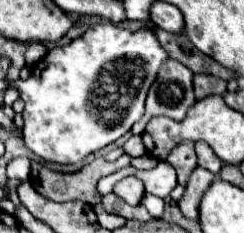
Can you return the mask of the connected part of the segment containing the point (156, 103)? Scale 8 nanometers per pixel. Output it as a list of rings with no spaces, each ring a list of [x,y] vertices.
[[[166,60],[160,66],[154,84],[148,90],[146,112],[142,120],[132,126],[132,134],[142,134],[146,122],[154,116],[168,116],[176,122],[182,122],[188,108],[196,102],[192,78],[194,74],[188,68],[184,68],[184,64],[176,60]]]

